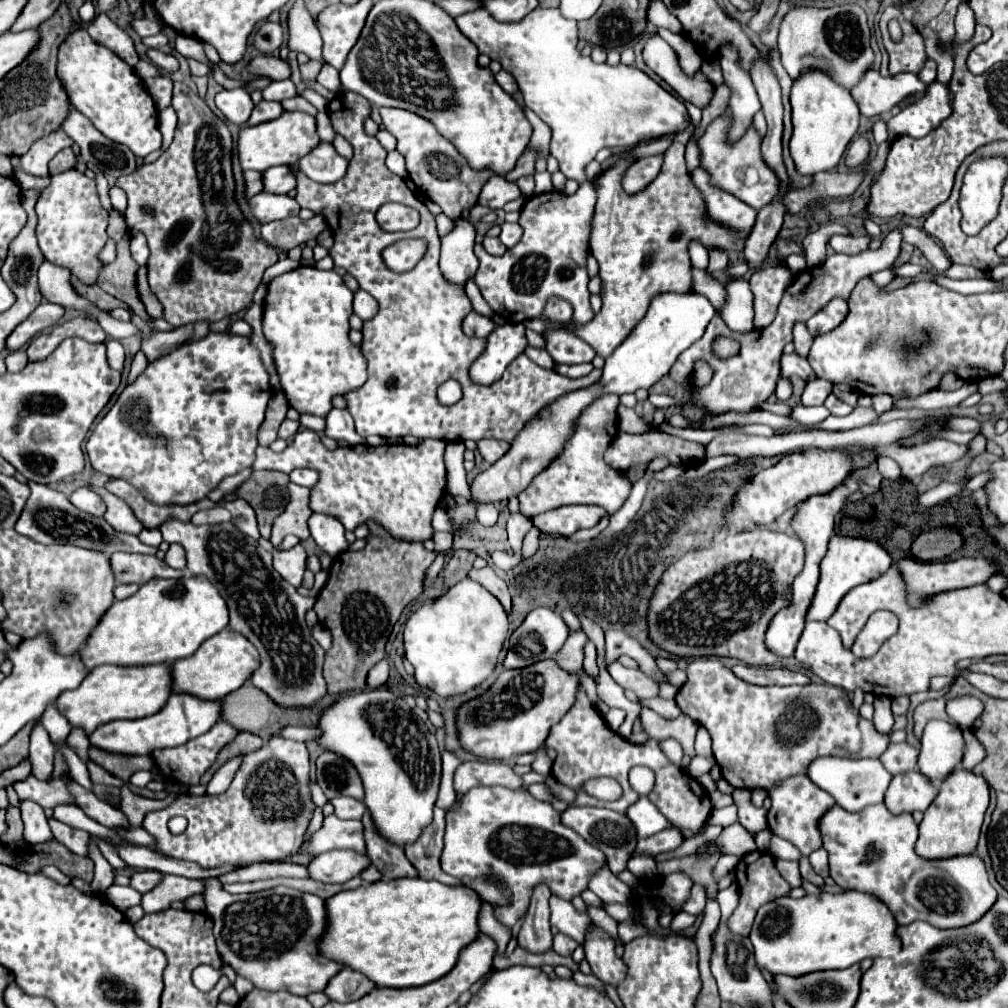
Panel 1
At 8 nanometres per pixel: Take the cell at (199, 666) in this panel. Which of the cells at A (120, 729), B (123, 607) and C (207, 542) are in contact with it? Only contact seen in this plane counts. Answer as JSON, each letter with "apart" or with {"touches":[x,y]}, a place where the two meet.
{"A":{"touches":[196,697]},"B":{"touches":[197,647]},"C":{"touches":[251,644]}}

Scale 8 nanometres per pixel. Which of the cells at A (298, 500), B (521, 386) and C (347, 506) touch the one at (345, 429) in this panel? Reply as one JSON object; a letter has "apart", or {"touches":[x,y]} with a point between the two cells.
{"A":"apart","B":{"touches":[354,423]},"C":{"touches":[356,444]}}

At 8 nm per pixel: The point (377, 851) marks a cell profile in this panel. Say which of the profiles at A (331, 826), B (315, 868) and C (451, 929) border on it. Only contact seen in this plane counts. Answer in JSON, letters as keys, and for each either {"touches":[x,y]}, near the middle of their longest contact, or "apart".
{"A":{"touches":[364,836]},"B":{"touches":[368,857]},"C":{"touches":[399,877]}}

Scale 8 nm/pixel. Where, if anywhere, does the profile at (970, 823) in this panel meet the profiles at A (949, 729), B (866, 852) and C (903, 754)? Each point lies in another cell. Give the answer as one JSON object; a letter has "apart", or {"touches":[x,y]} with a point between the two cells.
{"A":{"touches":[949,773]},"B":{"touches":[934,858]},"C":"apart"}

